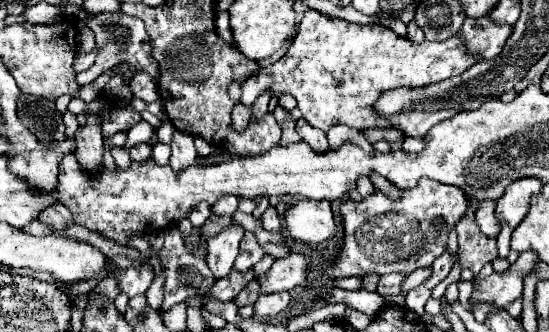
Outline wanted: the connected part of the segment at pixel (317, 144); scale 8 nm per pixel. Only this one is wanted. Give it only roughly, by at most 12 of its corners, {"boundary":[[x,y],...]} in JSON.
{"boundary":[[304,118],[296,132],[314,152],[326,152],[326,134],[314,130]]}

